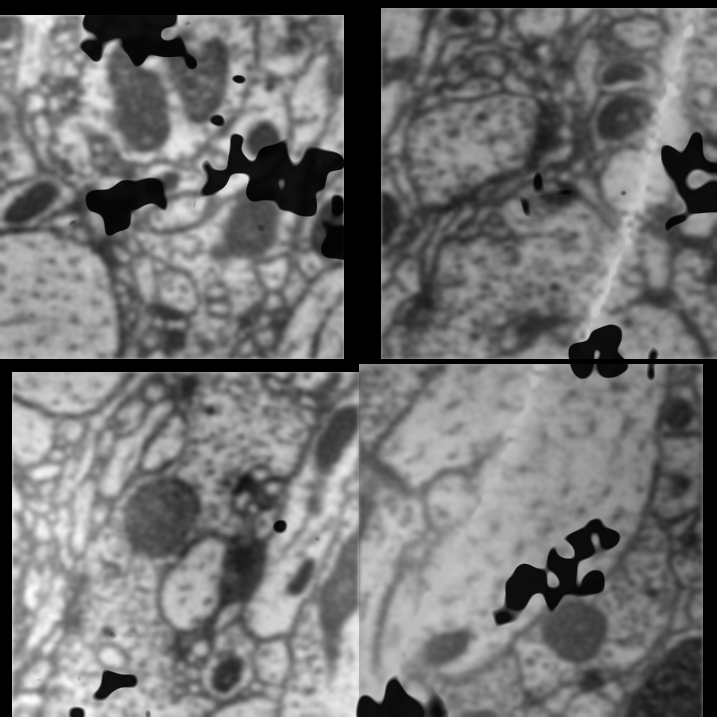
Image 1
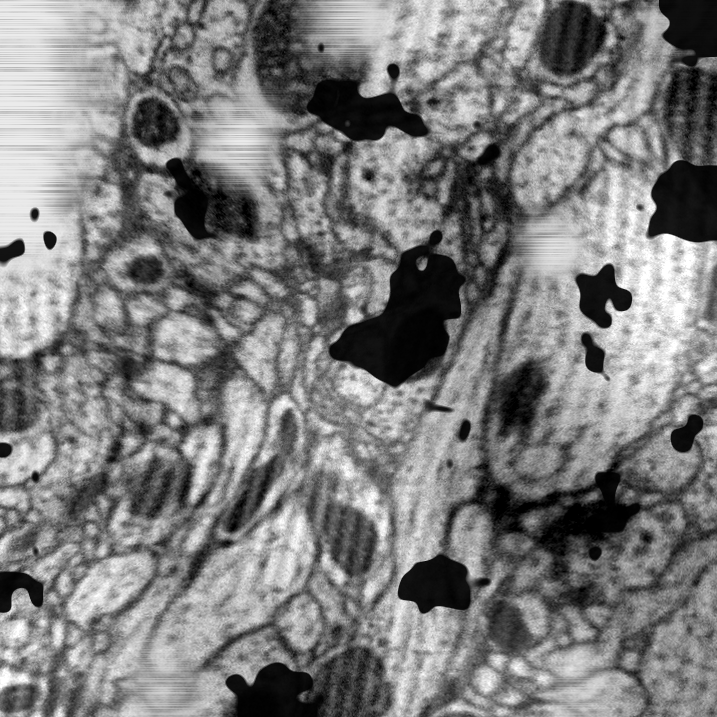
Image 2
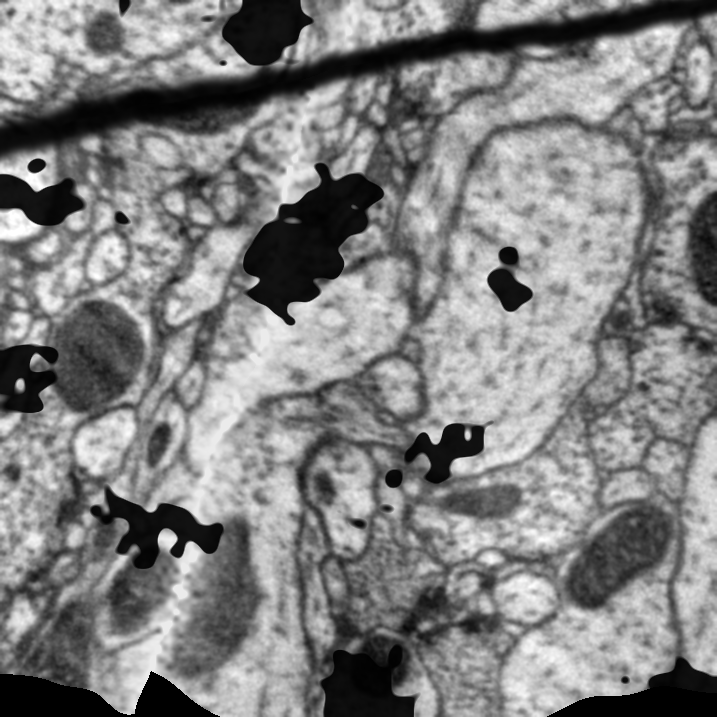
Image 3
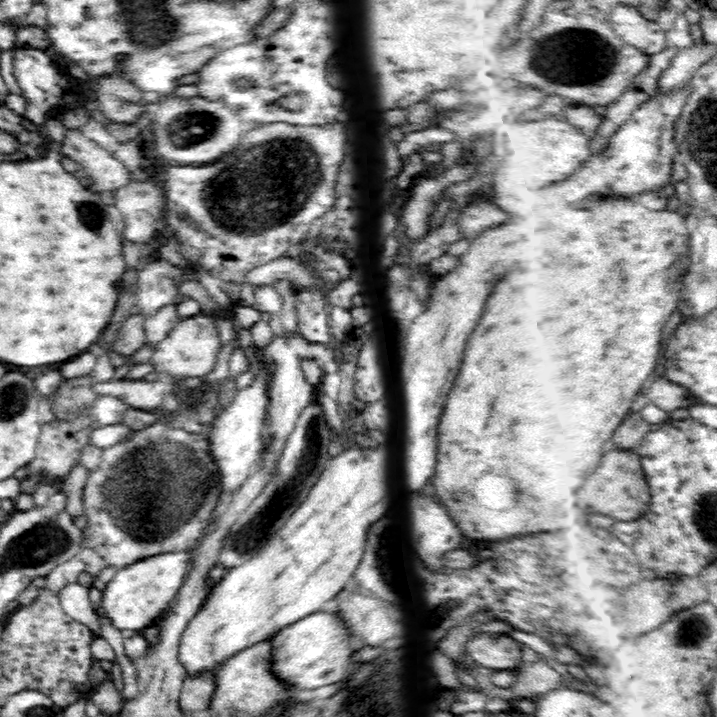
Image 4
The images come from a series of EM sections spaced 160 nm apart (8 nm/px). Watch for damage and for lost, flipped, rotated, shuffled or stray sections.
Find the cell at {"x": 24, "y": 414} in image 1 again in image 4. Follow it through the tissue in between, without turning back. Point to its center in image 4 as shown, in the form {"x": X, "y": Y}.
{"x": 5, "y": 417}

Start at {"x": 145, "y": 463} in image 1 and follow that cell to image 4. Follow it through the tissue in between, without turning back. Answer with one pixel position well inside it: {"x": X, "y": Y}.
{"x": 191, "y": 351}

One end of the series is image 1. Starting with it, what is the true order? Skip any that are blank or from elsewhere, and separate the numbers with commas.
1, 3, 4, 2

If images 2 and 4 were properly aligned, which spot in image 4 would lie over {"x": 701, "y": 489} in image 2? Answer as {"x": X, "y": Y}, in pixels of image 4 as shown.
{"x": 650, "y": 533}

